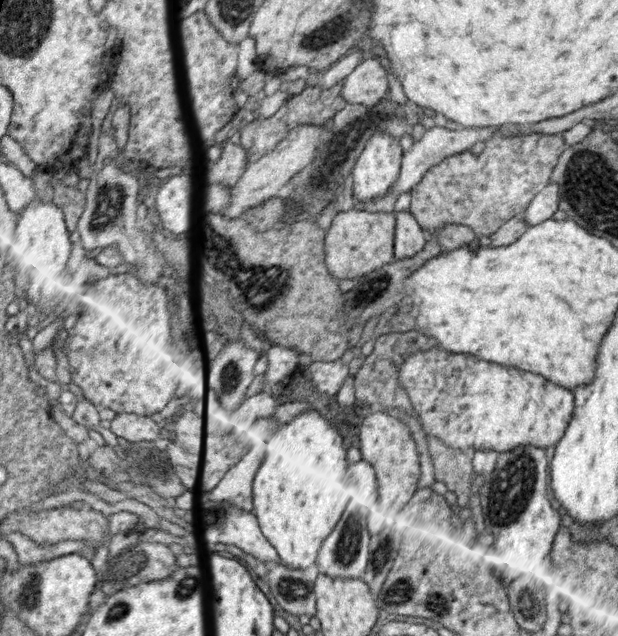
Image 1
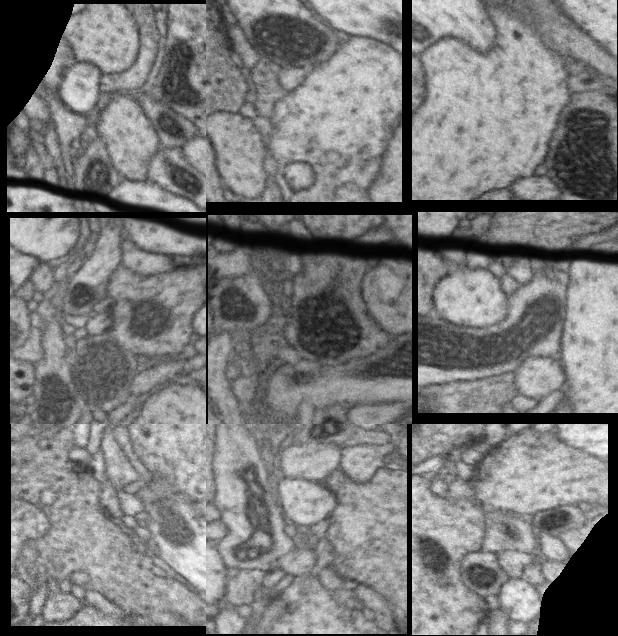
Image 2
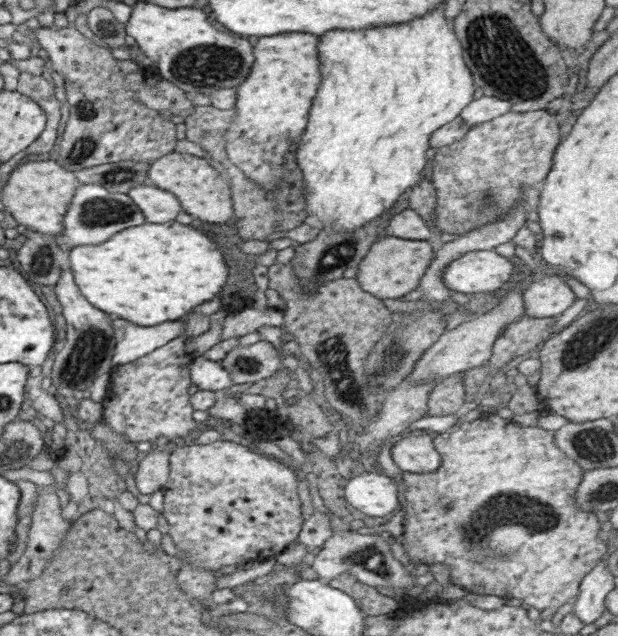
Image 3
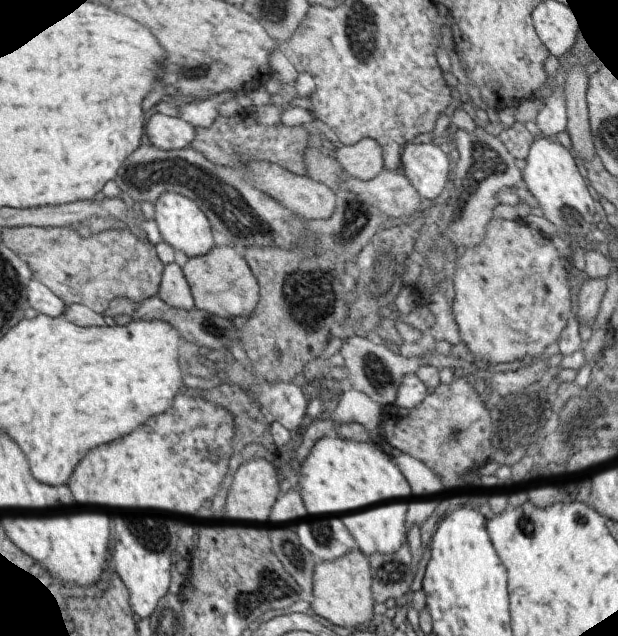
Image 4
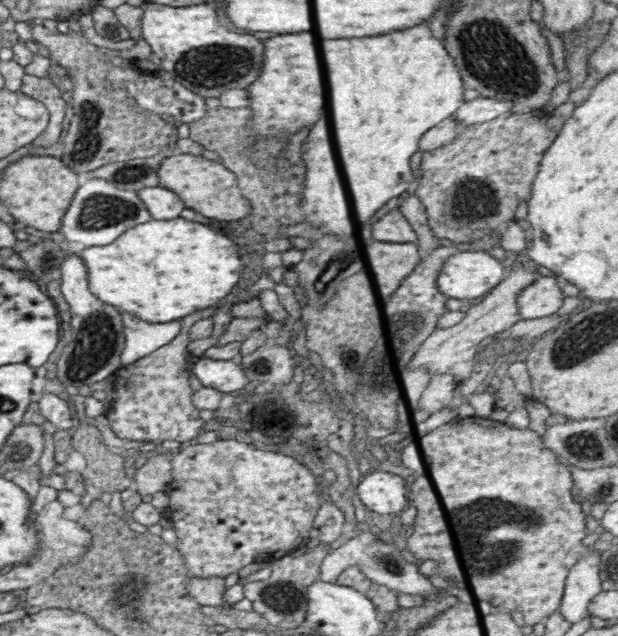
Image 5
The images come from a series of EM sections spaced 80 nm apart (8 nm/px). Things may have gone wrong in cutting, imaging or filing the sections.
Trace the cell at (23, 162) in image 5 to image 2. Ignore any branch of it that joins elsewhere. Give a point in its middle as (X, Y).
(130, 139)

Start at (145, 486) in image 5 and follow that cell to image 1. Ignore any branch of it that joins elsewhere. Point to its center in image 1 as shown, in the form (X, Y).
(128, 429)

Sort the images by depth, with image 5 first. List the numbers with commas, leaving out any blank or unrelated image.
5, 3, 1, 4, 2

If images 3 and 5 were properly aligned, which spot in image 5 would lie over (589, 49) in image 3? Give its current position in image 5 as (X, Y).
(586, 50)

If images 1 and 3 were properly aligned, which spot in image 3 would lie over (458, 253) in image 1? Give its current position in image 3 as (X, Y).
(408, 177)

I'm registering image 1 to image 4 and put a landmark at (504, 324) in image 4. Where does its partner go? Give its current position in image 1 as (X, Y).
(142, 379)

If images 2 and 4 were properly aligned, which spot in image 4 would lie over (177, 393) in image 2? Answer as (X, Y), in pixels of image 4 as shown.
(478, 347)

